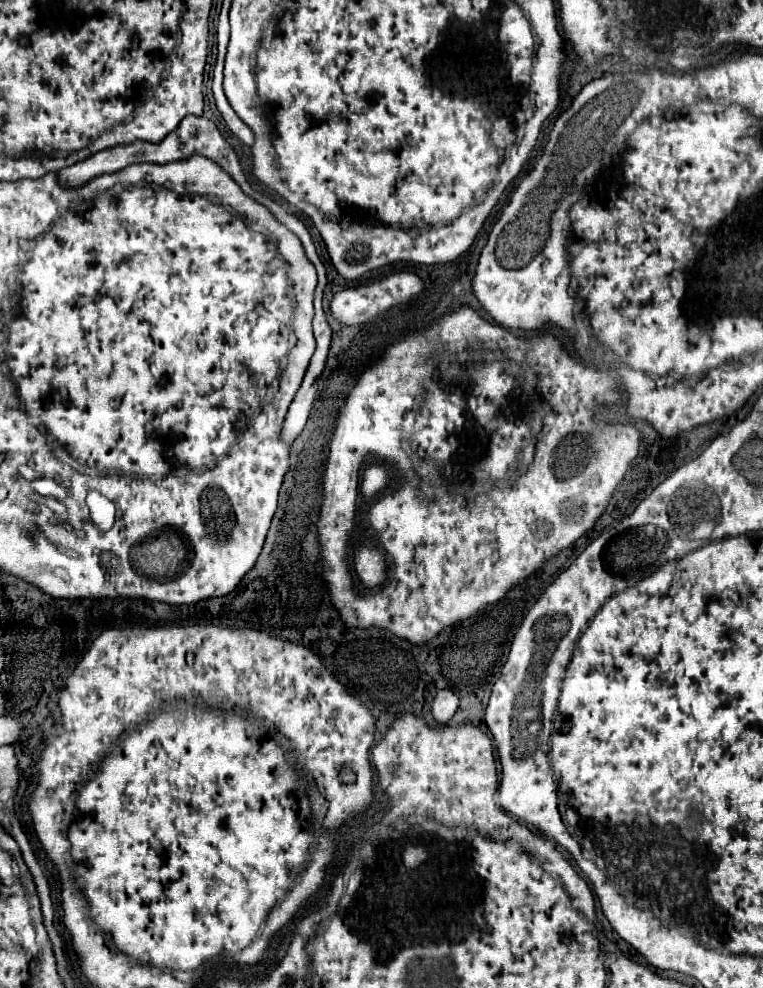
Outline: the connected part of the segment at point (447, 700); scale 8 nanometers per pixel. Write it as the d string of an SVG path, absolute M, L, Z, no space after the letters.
M444 689L434 697L432 715L438 723L448 723L452 719L452 715L456 713L456 709L458 709L458 697L452 691Z

